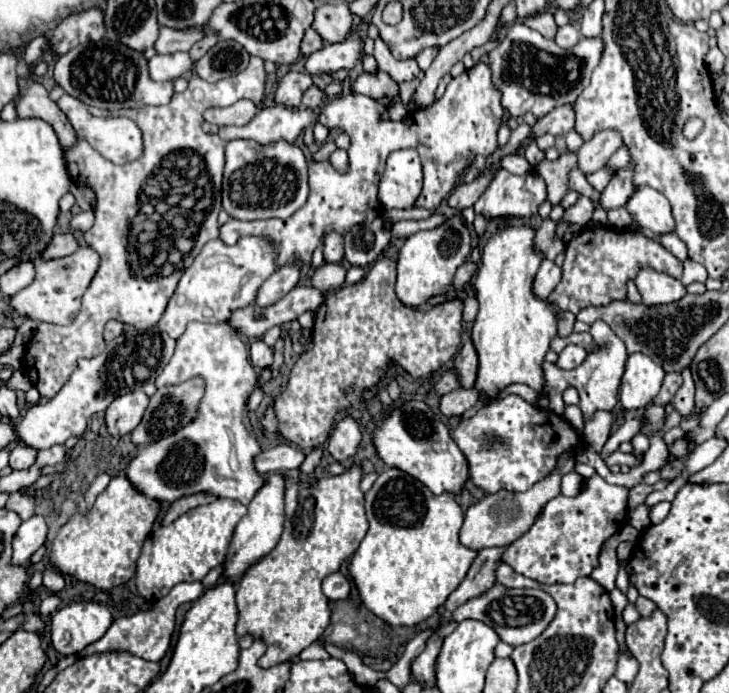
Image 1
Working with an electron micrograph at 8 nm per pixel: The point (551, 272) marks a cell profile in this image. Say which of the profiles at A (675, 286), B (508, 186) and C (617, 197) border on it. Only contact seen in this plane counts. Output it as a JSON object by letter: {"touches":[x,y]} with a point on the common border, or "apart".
{"A":"apart","B":"apart","C":"apart"}

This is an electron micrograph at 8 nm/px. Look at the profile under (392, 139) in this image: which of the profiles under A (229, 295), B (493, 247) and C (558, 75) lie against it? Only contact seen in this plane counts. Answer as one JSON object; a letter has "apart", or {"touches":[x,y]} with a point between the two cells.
{"A":{"touches":[252,236]},"B":"apart","C":{"touches":[495,87]}}

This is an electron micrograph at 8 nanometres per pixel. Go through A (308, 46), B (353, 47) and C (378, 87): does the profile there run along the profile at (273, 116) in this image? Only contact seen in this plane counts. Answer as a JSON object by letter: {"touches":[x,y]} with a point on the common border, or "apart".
{"A":"apart","B":"apart","C":"apart"}

